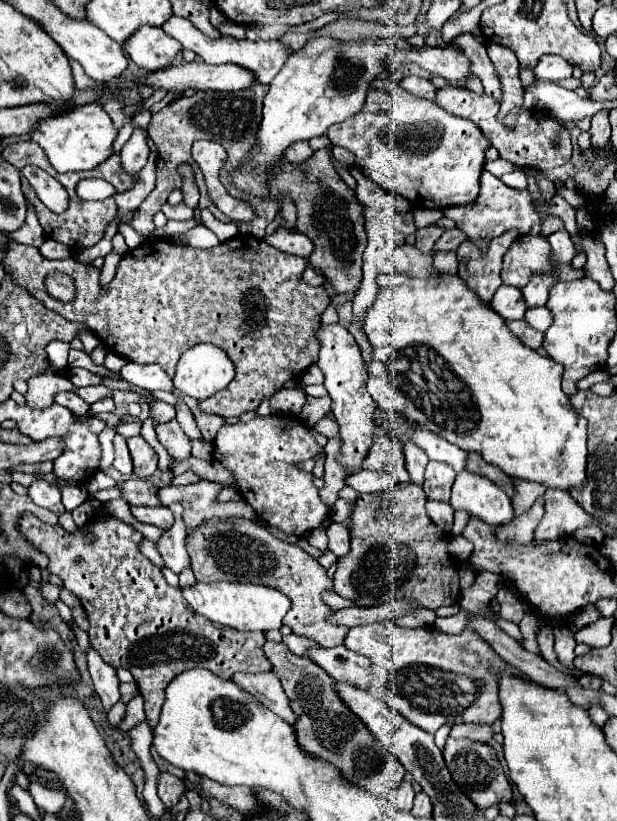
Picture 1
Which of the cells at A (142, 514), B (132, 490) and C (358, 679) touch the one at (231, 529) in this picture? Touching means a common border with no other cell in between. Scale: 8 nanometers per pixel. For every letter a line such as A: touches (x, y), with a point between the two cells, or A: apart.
A: apart
B: apart
C: touches (331, 646)

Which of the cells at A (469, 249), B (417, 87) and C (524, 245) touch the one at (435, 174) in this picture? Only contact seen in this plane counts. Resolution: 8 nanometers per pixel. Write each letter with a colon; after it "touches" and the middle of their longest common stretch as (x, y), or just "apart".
A: apart
B: touches (414, 95)
C: apart

